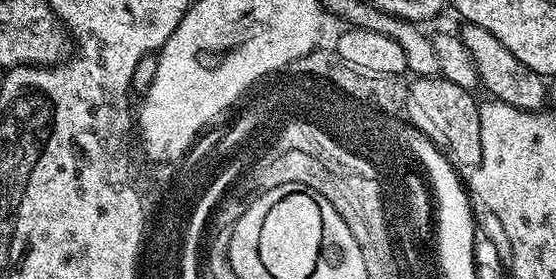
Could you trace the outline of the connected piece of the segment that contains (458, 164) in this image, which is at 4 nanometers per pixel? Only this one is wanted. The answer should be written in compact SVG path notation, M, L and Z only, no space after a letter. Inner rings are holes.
M418 76L414 89L413 109L422 134L437 144L443 155L458 170L477 167L483 154L483 141L479 138L479 104L474 93L455 86L444 76ZM465 168L465 169L464 169Z

